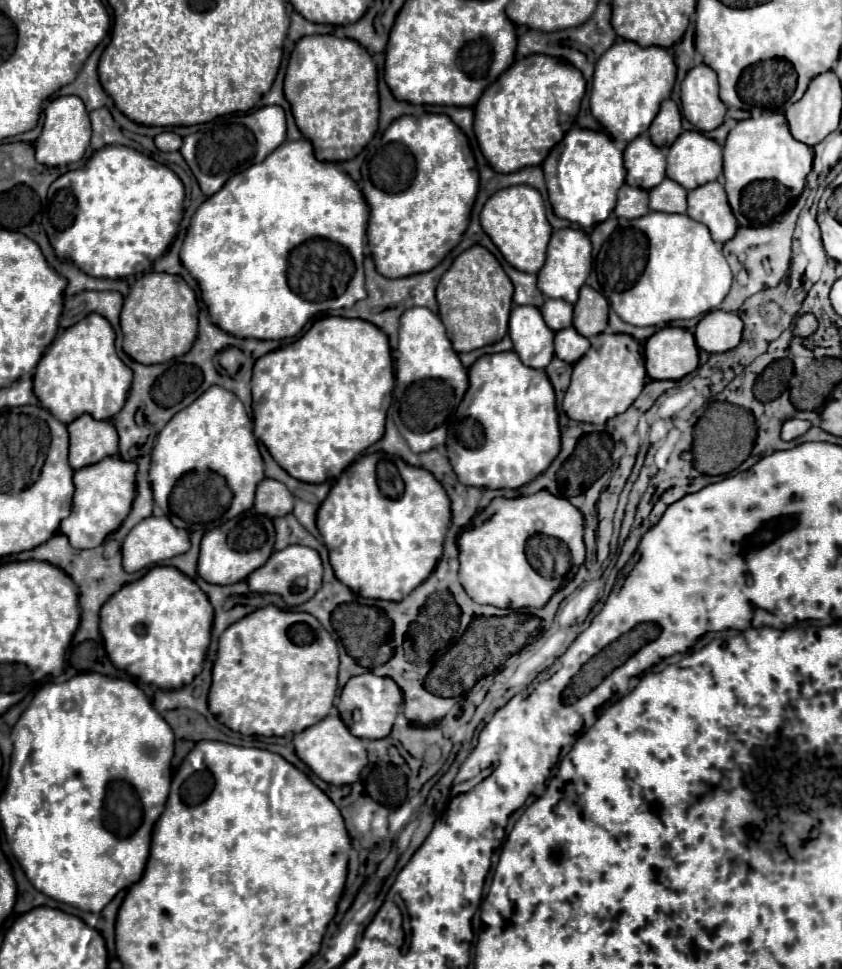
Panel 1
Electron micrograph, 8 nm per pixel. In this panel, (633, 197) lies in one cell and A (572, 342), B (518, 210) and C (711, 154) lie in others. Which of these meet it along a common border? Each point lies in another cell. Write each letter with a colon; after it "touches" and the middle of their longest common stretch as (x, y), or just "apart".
A: apart
B: apart
C: apart

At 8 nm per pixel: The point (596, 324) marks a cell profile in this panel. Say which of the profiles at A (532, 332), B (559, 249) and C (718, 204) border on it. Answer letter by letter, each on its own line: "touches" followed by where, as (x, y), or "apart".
A: apart
B: touches (578, 293)
C: apart

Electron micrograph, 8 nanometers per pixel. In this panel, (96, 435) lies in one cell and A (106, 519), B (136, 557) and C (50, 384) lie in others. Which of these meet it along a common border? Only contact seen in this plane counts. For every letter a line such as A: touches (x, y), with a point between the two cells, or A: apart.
A: touches (95, 462)
B: apart
C: touches (90, 416)

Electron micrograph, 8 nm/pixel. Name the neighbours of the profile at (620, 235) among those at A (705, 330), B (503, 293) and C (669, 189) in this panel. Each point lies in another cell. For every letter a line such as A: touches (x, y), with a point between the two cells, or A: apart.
A: touches (710, 310)
B: apart
C: touches (667, 212)

